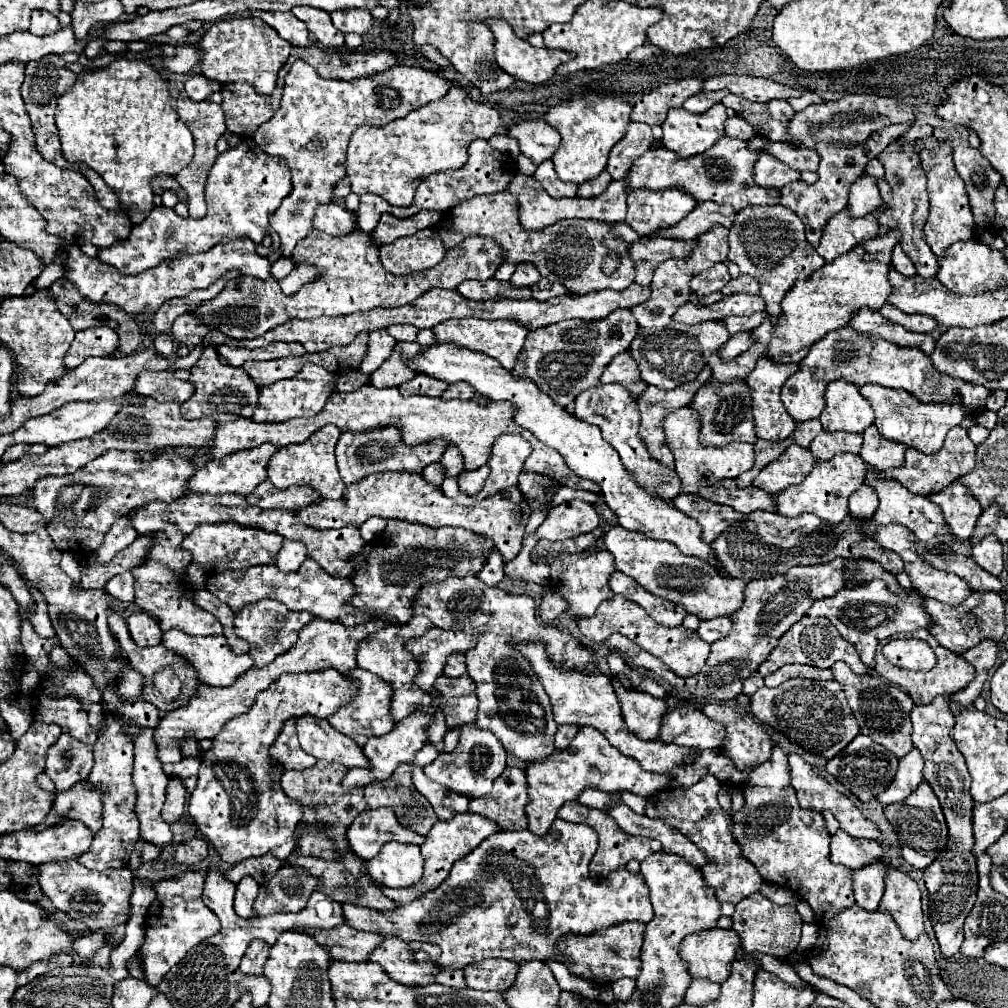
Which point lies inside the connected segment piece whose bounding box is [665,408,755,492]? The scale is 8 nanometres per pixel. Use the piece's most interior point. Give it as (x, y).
(698, 465)

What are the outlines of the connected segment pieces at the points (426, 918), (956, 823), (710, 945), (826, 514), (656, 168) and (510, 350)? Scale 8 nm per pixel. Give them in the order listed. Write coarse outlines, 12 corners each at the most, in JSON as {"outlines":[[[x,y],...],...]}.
{"outlines":[[[499,830],[445,882],[345,922],[487,958],[565,962],[557,942],[653,906],[641,874],[589,878],[597,834]],[[951,694],[911,710],[913,746],[949,828],[923,874],[943,956],[977,894],[971,776]],[[713,928],[685,938],[693,978],[721,984],[741,940]],[[855,454],[817,462],[801,484],[773,496],[777,514],[813,512],[837,524],[865,482]],[[719,138],[679,158],[643,154],[629,188],[679,186],[697,202],[779,204],[779,190],[755,186],[755,150]],[[479,318],[433,328],[437,342],[483,352],[511,370],[527,330]]]}

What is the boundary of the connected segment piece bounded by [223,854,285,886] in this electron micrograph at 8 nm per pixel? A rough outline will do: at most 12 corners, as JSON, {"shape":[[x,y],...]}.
{"shape":[[273,854],[247,858],[223,876],[235,886],[243,876],[269,882],[285,860]]}

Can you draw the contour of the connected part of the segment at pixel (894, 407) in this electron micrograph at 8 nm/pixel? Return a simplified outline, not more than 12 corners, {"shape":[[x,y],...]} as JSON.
{"shape":[[861,386],[883,438],[935,454],[969,410]]}

